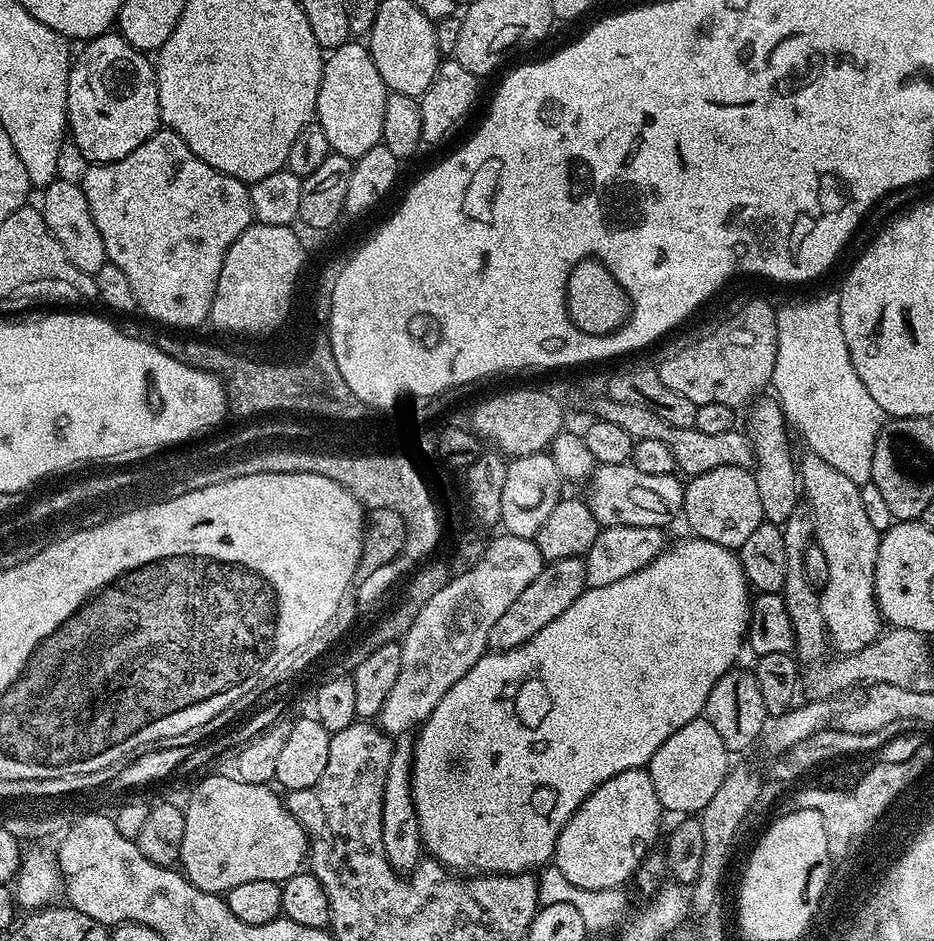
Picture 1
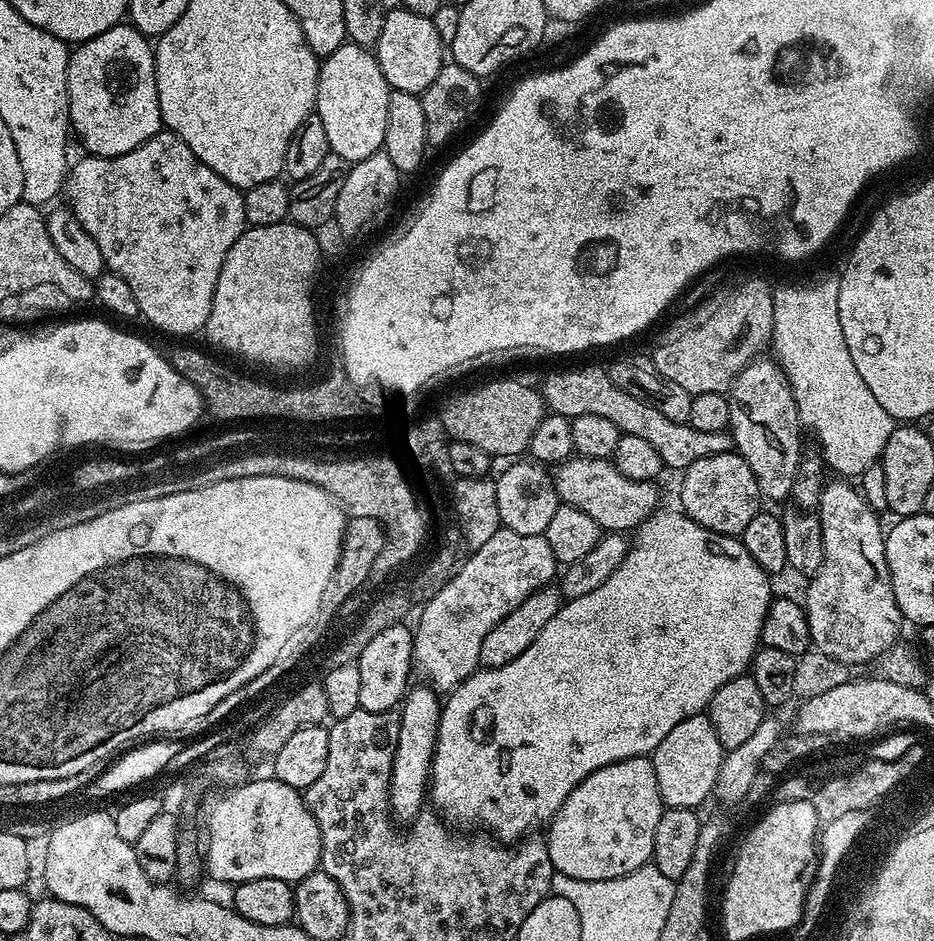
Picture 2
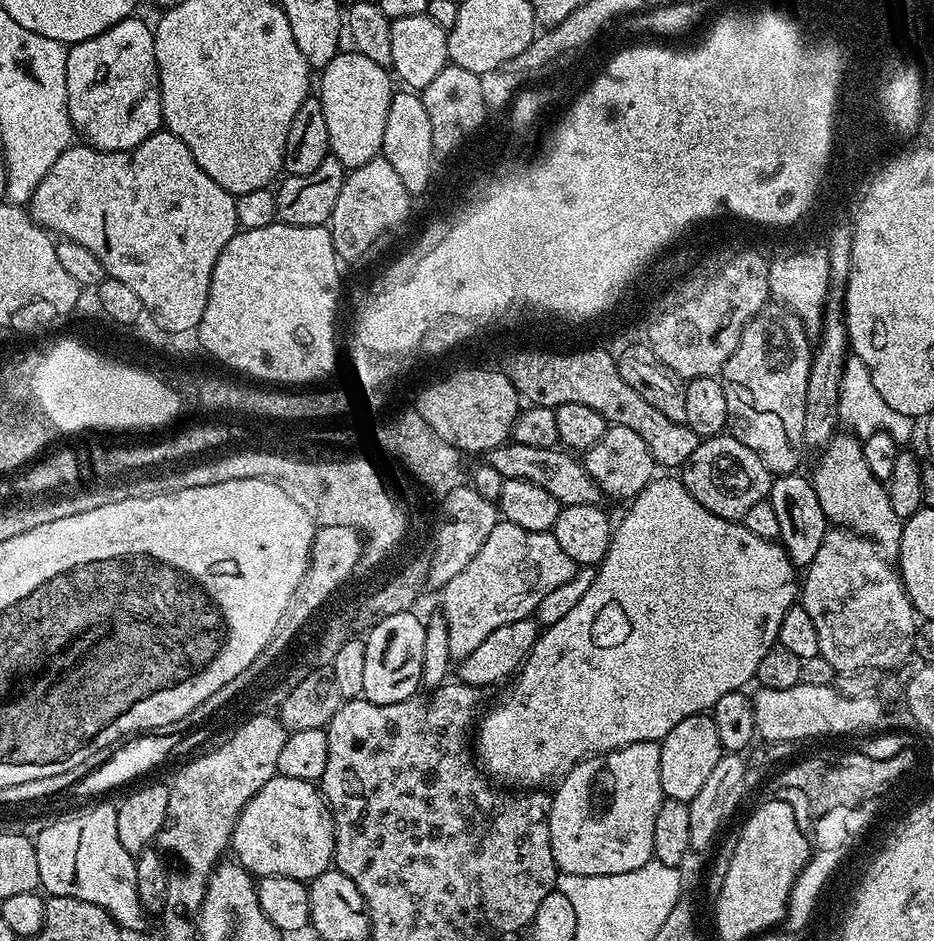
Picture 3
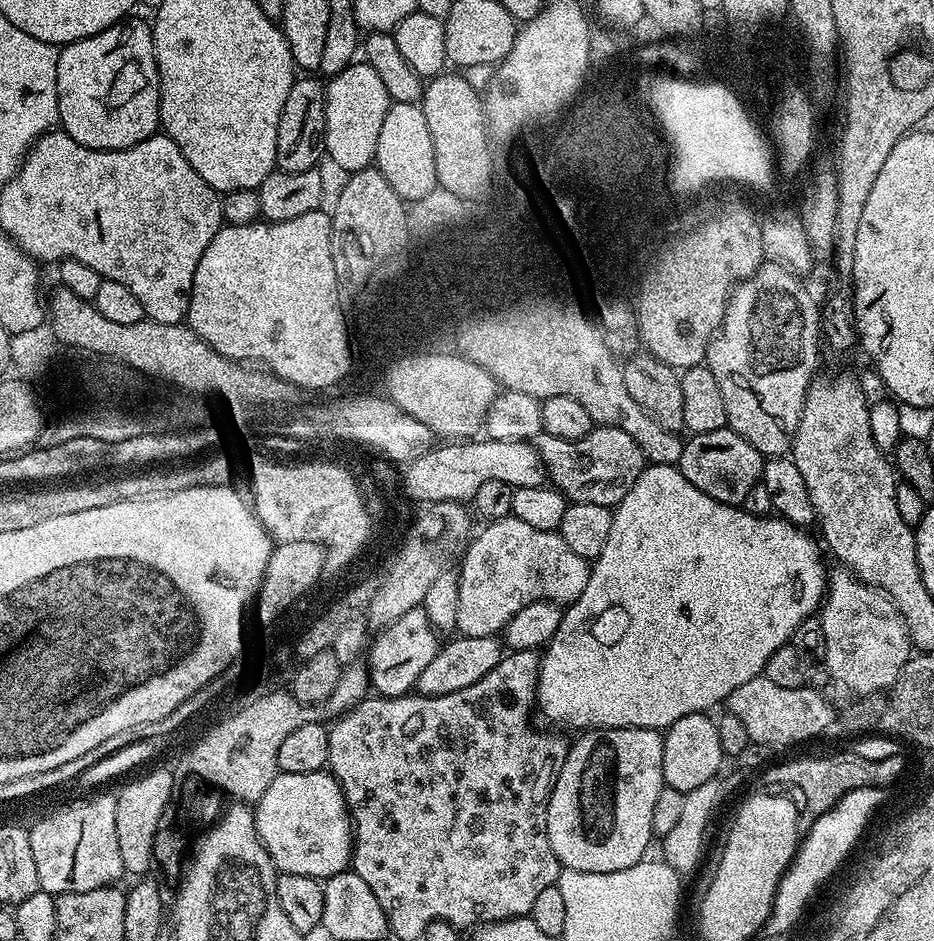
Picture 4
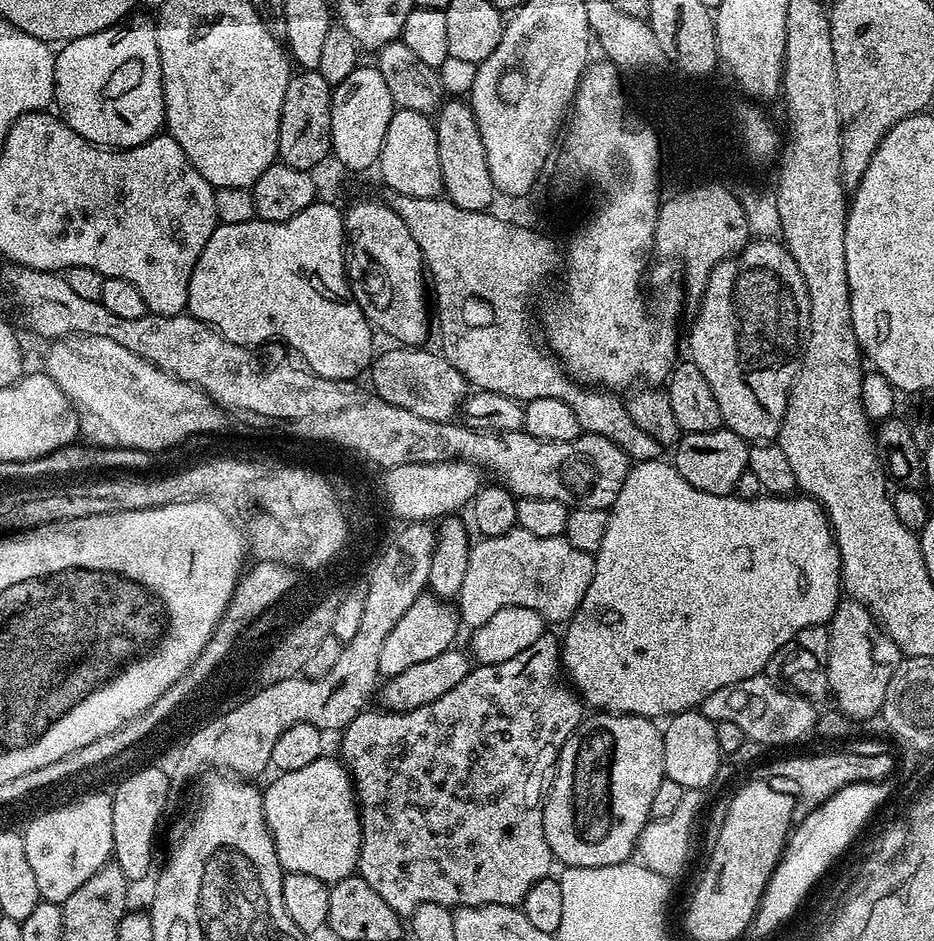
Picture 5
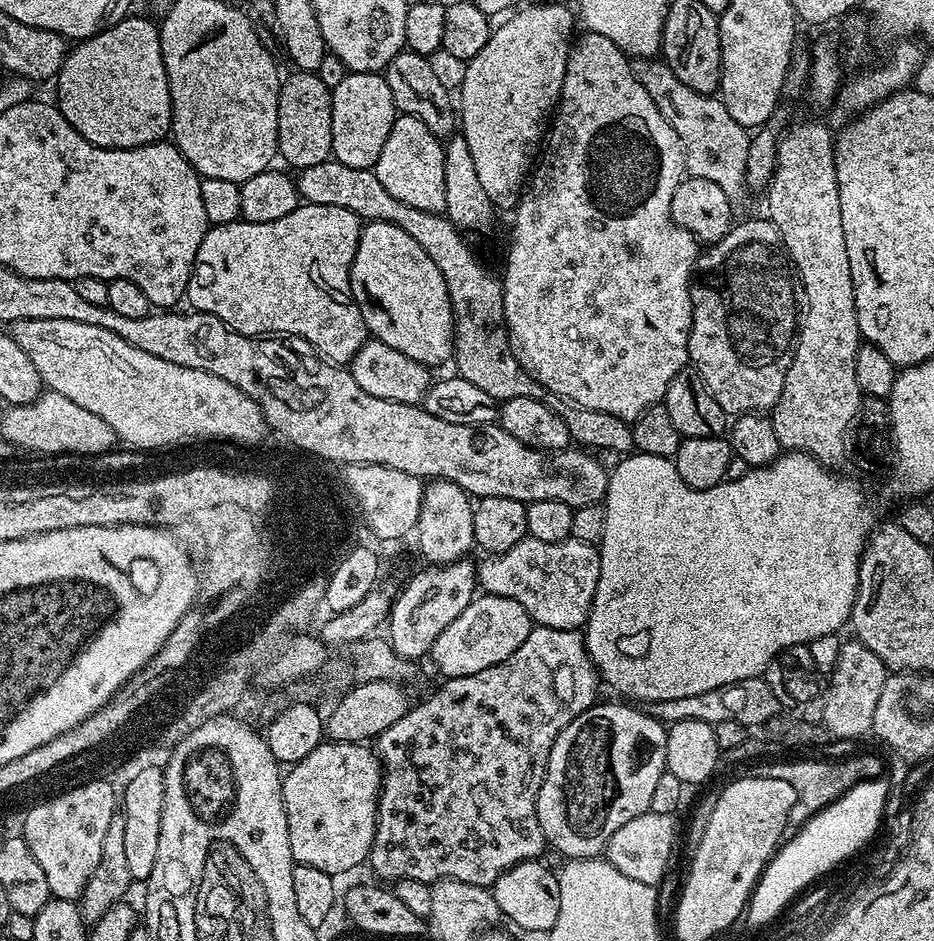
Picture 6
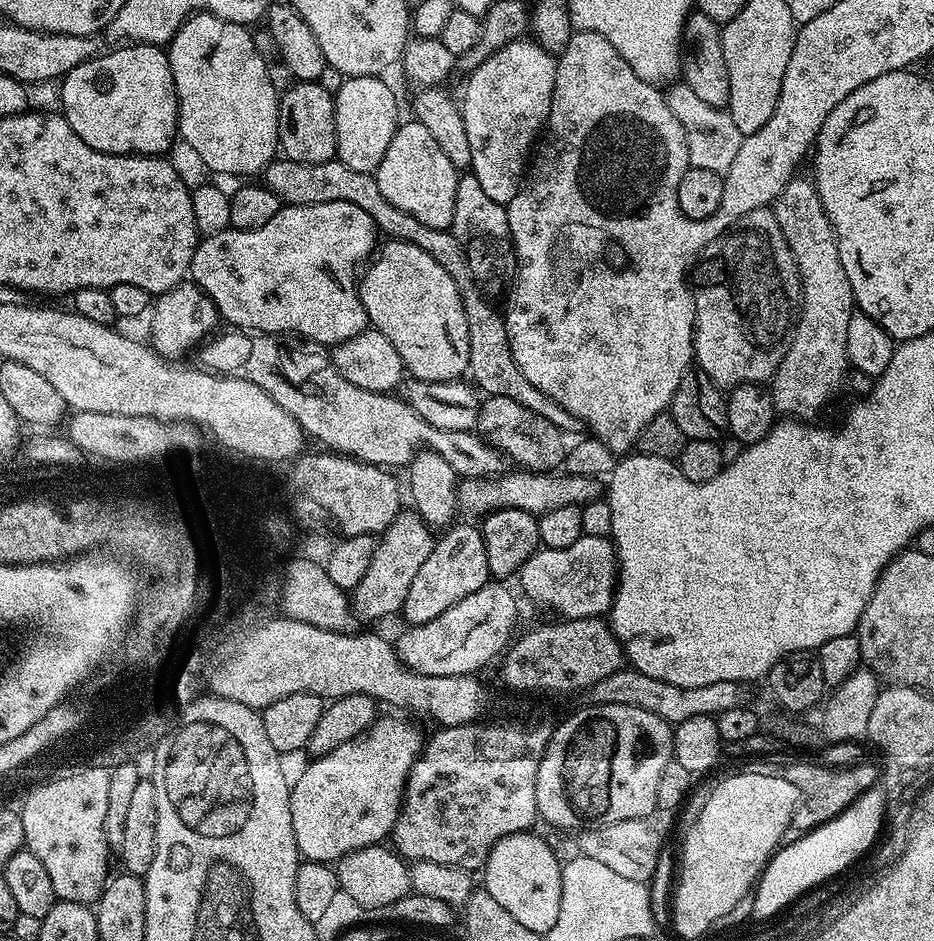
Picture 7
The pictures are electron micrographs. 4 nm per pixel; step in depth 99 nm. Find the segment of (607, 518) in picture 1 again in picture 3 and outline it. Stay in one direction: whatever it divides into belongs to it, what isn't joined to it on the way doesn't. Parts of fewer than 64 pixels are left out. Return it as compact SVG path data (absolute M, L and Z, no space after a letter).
M505 442L487 453L486 463L494 466L494 470L498 470L498 474L502 474L505 480L525 480L526 482L534 482L534 486L542 486L542 490L554 494L554 498L562 506L565 504L601 503L600 488L592 481L590 474L584 469L583 463L571 451L565 450L563 447L539 448L538 446L522 446L515 442Z

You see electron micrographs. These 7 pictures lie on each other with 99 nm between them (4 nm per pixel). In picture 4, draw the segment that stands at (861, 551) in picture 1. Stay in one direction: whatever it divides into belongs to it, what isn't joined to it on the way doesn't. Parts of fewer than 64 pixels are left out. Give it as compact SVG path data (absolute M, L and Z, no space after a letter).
M839 571L828 576L827 592L818 612L824 635L824 664L829 674L842 687L857 692L857 697L887 693L898 674L902 674L914 648L908 638L908 627L883 592L865 584L851 571Z

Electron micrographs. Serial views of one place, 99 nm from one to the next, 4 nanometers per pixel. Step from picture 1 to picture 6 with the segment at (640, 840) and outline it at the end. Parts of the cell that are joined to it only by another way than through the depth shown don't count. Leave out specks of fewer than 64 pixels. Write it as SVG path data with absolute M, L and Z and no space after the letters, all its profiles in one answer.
M597 702L582 714L578 714L574 718L574 722L570 722L558 734L558 738L553 742L552 749L548 755L548 765L544 767L544 778L540 781L539 790L536 791L536 814L538 816L538 826L542 830L545 841L551 847L553 844L564 855L564 858L590 860L599 857L602 852L602 845L612 837L616 830L622 830L622 826L626 826L626 822L630 822L630 818L638 818L643 812L649 811L650 797L654 794L654 785L666 771L666 738L668 733L665 725L647 711L644 711L645 713L639 712L636 709L639 707L631 706L626 702L620 703L624 704L603 704L603 702Z

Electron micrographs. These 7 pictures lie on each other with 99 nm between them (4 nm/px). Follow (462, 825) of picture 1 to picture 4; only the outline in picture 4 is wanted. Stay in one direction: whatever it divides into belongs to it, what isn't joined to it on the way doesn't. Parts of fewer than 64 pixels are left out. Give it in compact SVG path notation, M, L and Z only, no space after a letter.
M649 463L645 467L643 474L638 478L638 482L634 482L630 494L626 494L626 498L622 498L622 502L616 505L613 511L610 538L606 538L606 546L602 546L602 554L598 554L598 558L591 561L586 590L582 590L582 594L573 604L567 605L566 611L561 615L560 625L554 634L554 638L543 649L540 657L540 677L536 683L538 712L541 712L546 719L553 720L556 724L565 724L568 728L576 728L575 730L587 730L590 728L655 728L657 730L666 730L674 722L678 722L678 718L686 718L686 714L707 713L709 710L712 710L708 708L714 707L715 704L723 705L727 701L728 696L734 690L738 690L738 686L743 686L746 682L750 682L750 678L761 675L768 664L768 659L774 654L774 650L778 650L783 644L791 641L794 630L798 630L798 622L802 622L807 616L817 615L818 609L821 607L828 587L828 576L826 571L824 572L824 564L820 561L820 552L816 549L815 542L804 532L807 531L801 525L791 524L789 520L783 519L779 515L755 516L745 512L743 507L720 504L714 498L702 494L702 490L698 490L698 486L694 486L680 473L679 467L671 464Z

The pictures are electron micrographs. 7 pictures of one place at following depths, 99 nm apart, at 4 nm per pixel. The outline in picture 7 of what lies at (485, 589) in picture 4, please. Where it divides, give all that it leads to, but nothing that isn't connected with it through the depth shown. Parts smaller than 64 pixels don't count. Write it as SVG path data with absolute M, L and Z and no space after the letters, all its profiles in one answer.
M580 536L574 546L541 547L518 569L520 588L528 600L553 608L564 620L581 620L587 616L603 617L607 613L618 584L616 550L608 536Z

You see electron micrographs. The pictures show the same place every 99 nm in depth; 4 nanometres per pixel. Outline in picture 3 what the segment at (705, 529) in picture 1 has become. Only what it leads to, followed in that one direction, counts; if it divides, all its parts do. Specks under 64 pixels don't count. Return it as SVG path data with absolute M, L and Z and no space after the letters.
M731 434L701 439L698 450L694 450L690 458L686 458L678 476L683 480L686 490L690 490L692 497L702 506L706 506L710 514L718 514L718 518L737 522L743 521L750 506L768 499L774 479L762 458L758 458L758 454L750 450L750 446L738 442L738 438Z

